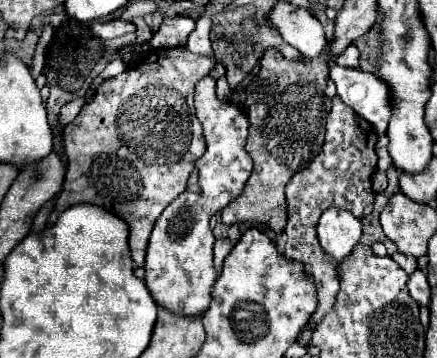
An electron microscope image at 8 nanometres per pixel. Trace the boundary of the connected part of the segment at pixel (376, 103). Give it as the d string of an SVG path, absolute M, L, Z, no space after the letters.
M329 60L329 78L335 82L339 98L371 122L377 134L387 130L389 118L393 116L393 94L389 84L377 74L359 68L345 68L335 60Z

